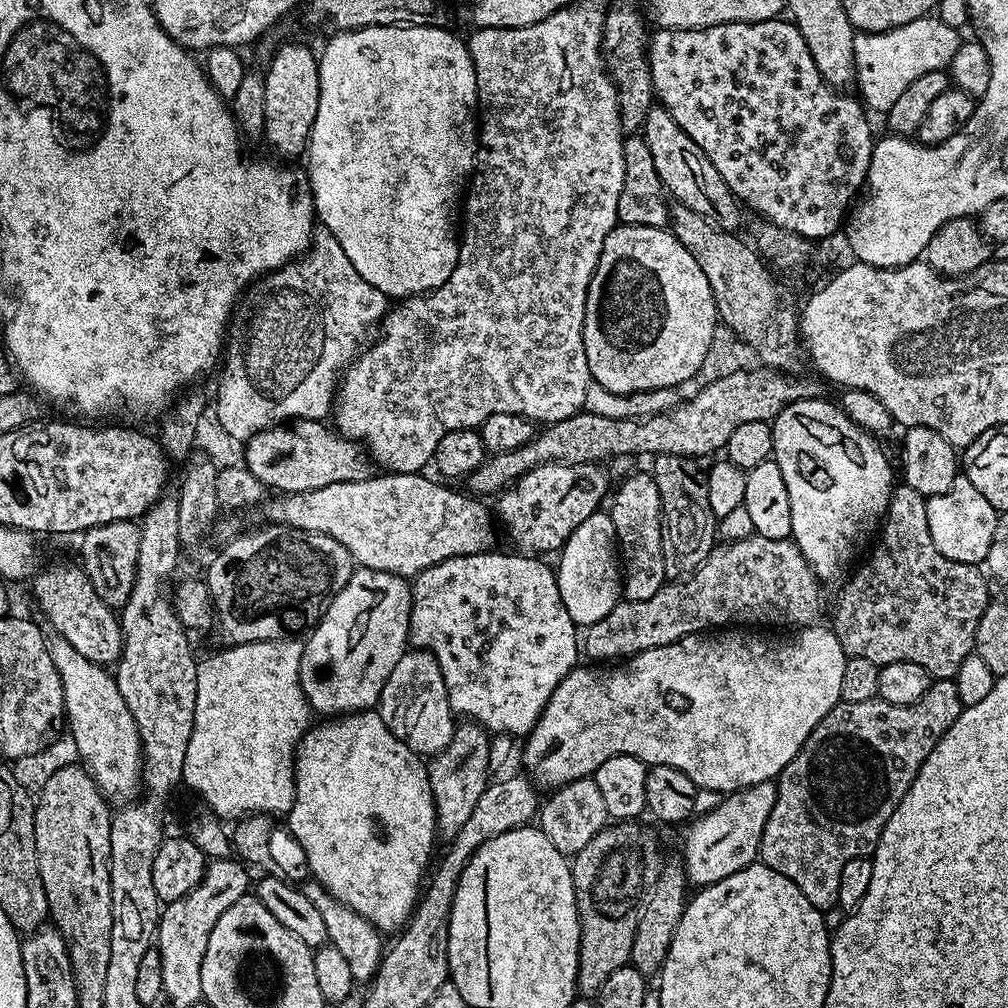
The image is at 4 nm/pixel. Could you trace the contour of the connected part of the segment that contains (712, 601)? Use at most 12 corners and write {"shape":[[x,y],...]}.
{"shape":[[795,540],[720,542],[621,599],[582,652],[616,662],[729,626],[817,623]]}

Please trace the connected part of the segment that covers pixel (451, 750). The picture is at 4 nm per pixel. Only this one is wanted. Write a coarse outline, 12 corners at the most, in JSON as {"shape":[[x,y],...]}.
{"shape":[[455,725],[427,761],[436,834],[454,839],[490,783],[488,729]]}

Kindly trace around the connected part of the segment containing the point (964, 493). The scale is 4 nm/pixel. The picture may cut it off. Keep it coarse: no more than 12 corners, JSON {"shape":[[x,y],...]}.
{"shape":[[958,474],[927,497],[934,546],[983,565],[998,513]]}

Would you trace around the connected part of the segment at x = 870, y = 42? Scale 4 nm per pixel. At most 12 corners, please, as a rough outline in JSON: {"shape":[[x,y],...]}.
{"shape":[[932,14],[857,35],[863,103],[886,114],[962,42]]}

